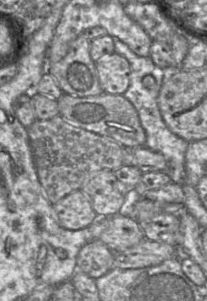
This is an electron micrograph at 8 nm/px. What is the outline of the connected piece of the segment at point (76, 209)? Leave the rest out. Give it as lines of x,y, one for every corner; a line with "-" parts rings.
75,190
53,204
53,209
59,224
69,230
86,228
99,218
81,190

